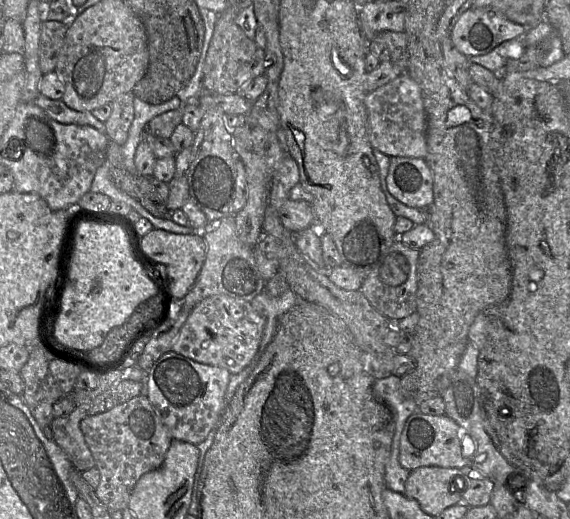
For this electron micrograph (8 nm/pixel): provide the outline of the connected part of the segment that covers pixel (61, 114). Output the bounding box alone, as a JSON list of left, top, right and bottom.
[33,96,105,133]

